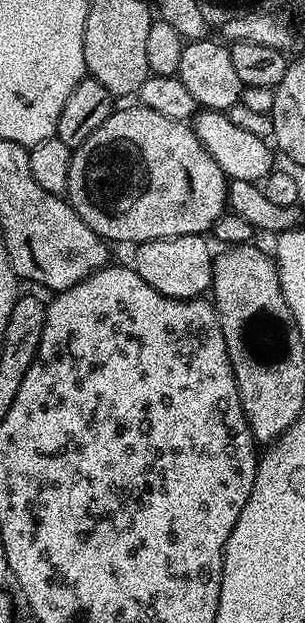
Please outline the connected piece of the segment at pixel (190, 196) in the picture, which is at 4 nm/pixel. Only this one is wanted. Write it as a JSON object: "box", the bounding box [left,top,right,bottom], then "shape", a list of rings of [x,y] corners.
{"box":[67,104,229,244],"shape":[[[140,104],[125,106],[122,110],[121,107],[114,109],[113,113],[107,116],[107,120],[103,120],[103,124],[99,124],[99,128],[95,132],[91,132],[91,136],[87,136],[87,140],[83,140],[81,146],[73,150],[73,159],[69,169],[67,201],[72,206],[73,211],[97,233],[97,236],[105,239],[106,243],[109,244],[114,244],[113,242],[140,244],[160,238],[183,236],[184,234],[208,235],[216,222],[226,213],[228,196],[229,182],[225,174],[219,168],[219,164],[215,164],[211,152],[207,152],[207,148],[203,148],[203,144],[197,139],[192,125],[171,120],[171,116],[163,116],[163,112],[155,112]]]}

